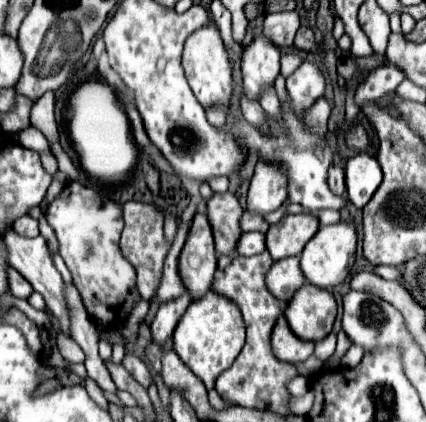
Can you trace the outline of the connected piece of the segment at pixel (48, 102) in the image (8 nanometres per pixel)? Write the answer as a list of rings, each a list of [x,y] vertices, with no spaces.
[[[46,92],[40,100],[36,100],[30,116],[34,126],[38,126],[38,130],[45,135],[49,144],[59,140],[58,125],[55,120],[55,102],[55,93]]]

